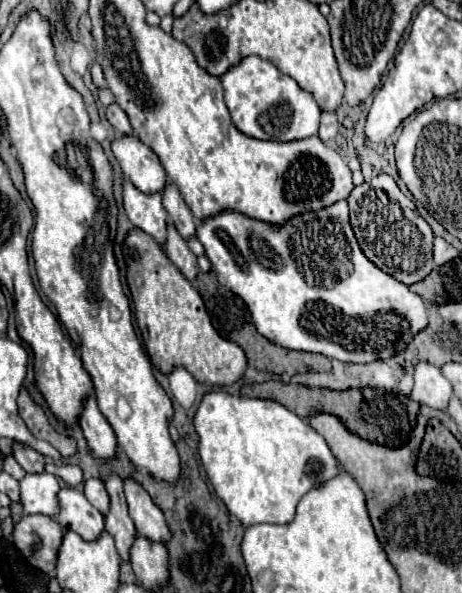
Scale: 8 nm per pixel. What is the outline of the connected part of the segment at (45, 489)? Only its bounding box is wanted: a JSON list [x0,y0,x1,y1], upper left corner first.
[21,475,61,517]

